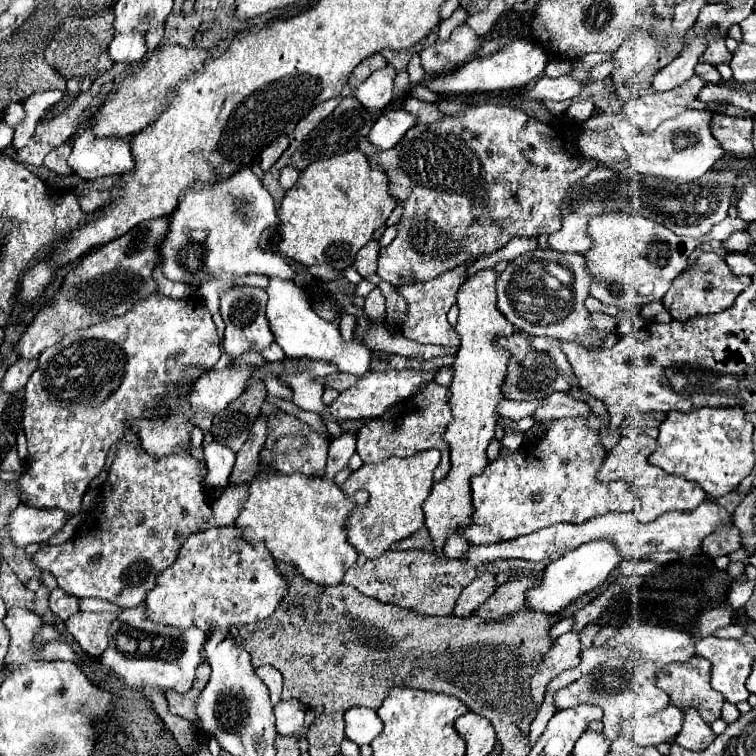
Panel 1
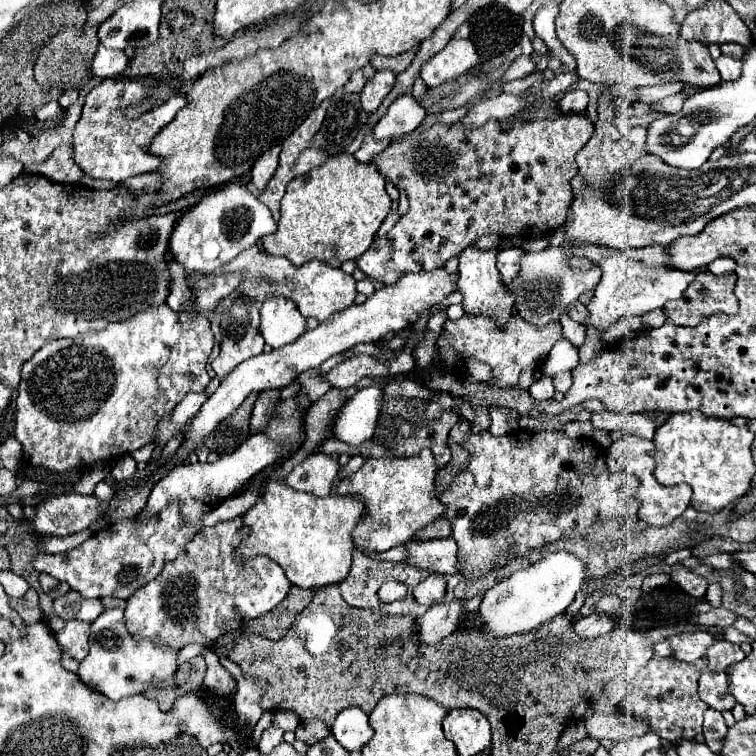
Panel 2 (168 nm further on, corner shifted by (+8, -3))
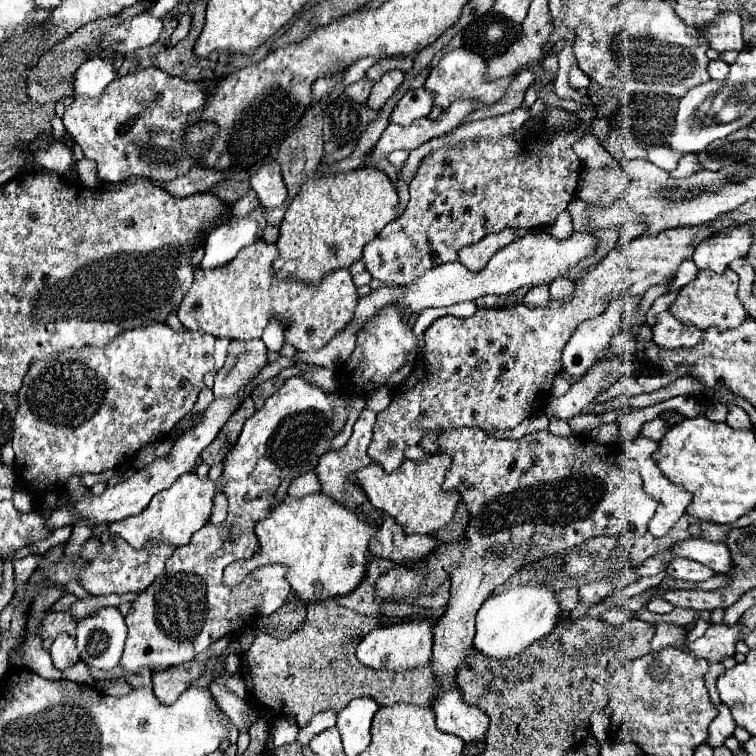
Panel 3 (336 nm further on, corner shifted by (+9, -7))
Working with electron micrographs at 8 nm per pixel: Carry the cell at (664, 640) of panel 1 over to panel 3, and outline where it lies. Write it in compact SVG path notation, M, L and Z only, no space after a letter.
M711 624L707 628L707 632L701 638L689 642L685 646L685 650L707 662L719 662L719 658L723 658L727 654L735 654L735 644L739 642L739 632L741 632L741 628L737 624L735 626Z

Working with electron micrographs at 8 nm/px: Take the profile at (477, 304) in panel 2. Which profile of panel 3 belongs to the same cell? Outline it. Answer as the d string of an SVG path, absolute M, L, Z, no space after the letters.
M503 230L497 234L489 234L487 238L479 240L477 244L469 244L463 250L459 250L459 262L469 270L469 272L481 272L487 262L493 258L497 250L503 246L511 244L515 240L513 230Z

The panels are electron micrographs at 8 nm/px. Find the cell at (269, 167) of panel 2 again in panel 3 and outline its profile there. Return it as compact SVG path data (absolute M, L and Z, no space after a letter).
M271 160L263 164L253 176L251 176L251 188L257 192L259 202L263 208L277 208L287 198L287 190L283 186L281 168L279 162Z

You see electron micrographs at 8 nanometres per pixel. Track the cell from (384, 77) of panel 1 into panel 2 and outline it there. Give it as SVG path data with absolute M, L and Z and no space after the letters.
M384 70L384 72L376 72L374 78L368 80L364 90L360 92L360 102L362 102L362 108L366 112L372 114L372 112L378 110L384 96L392 90L394 78L396 78L396 74L392 70Z

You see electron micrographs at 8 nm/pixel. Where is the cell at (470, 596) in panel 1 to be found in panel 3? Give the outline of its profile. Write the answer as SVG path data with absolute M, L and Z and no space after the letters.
M409 620L403 624L393 624L387 628L373 630L357 646L357 658L369 668L387 668L387 670L407 670L423 666L431 660L433 650L433 622L431 620Z

